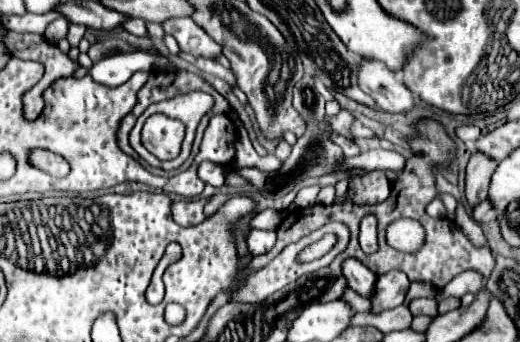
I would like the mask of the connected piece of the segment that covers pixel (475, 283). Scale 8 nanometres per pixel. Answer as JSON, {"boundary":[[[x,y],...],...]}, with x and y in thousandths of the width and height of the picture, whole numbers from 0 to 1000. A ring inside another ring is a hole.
{"boundary":[[[892,792],[885,798],[877,816],[869,816],[862,827],[862,839],[854,839],[846,851],[840,848],[837,871],[842,883],[862,868],[887,871],[896,863],[896,857],[919,857],[923,839],[931,839],[935,827],[935,810],[915,798],[915,792]]]}

